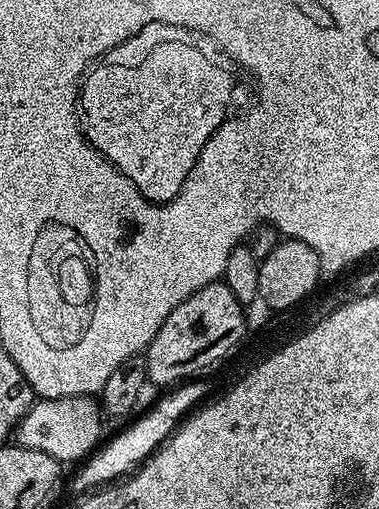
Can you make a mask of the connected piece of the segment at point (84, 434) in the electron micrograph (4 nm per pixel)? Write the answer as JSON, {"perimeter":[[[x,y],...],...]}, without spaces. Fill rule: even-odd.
{"perimeter":[[[61,396],[60,398],[35,399],[16,429],[17,447],[40,450],[60,462],[86,460],[99,447],[104,413],[94,396]]]}

